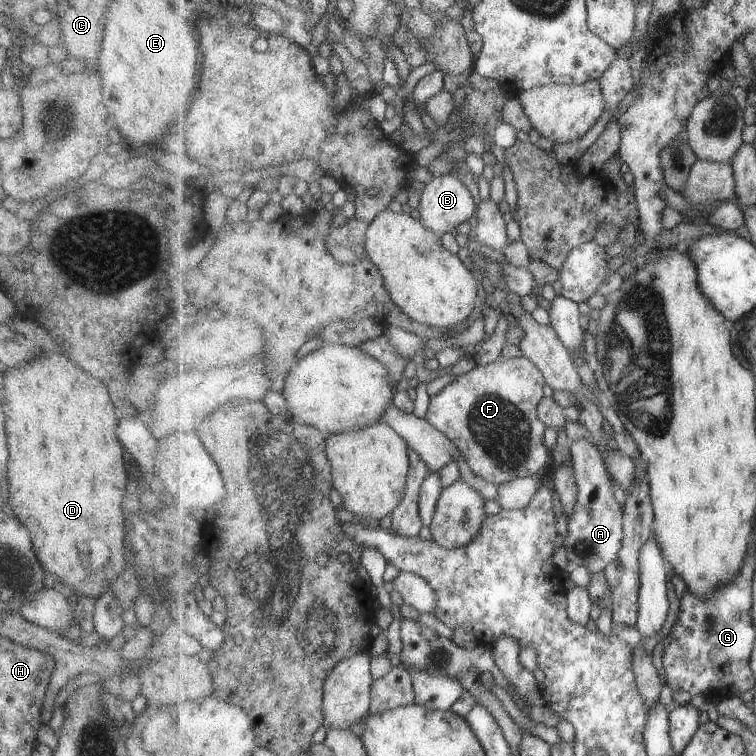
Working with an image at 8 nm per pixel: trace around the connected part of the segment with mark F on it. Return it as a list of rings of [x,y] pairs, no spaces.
[[[499,355],[494,362],[477,364],[466,374],[455,376],[439,393],[430,396],[428,412],[424,417],[459,448],[471,472],[487,483],[501,486],[522,477],[542,475],[551,463],[551,451],[545,446],[547,424],[538,414],[539,404],[544,400],[545,384],[543,372],[529,358],[505,358]]]

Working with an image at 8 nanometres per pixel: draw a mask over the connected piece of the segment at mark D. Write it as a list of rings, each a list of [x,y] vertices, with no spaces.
[[[51,352],[43,357],[37,356],[30,363],[24,363],[17,367],[5,367],[2,376],[2,397],[4,412],[4,429],[6,436],[6,447],[8,450],[8,461],[6,464],[7,496],[8,504],[13,516],[27,529],[30,536],[35,558],[43,570],[53,574],[60,585],[69,586],[73,595],[91,596],[97,598],[109,590],[110,582],[117,578],[125,568],[124,558],[124,532],[123,512],[121,511],[121,500],[127,495],[125,483],[128,482],[123,466],[123,447],[115,436],[116,424],[119,418],[115,412],[115,406],[111,402],[106,386],[93,375],[84,371],[80,366],[62,353],[62,356]]]

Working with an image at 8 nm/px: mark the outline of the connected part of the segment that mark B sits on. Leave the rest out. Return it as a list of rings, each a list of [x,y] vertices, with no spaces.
[[[453,174],[431,179],[420,194],[418,214],[422,224],[441,237],[476,214],[469,188]]]

